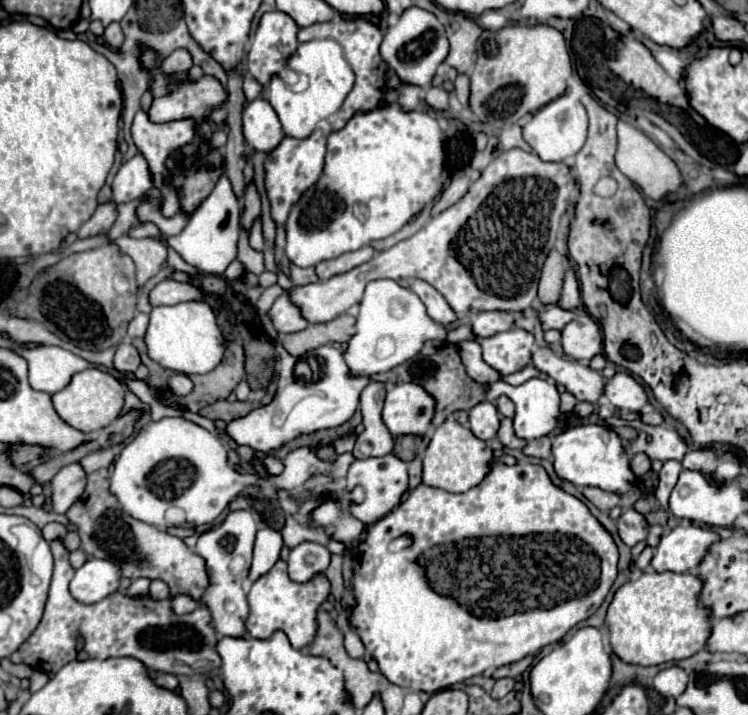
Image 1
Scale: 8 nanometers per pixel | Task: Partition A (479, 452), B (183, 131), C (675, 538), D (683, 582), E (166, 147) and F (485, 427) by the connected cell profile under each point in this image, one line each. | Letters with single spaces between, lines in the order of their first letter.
A
B E
C
D
F

